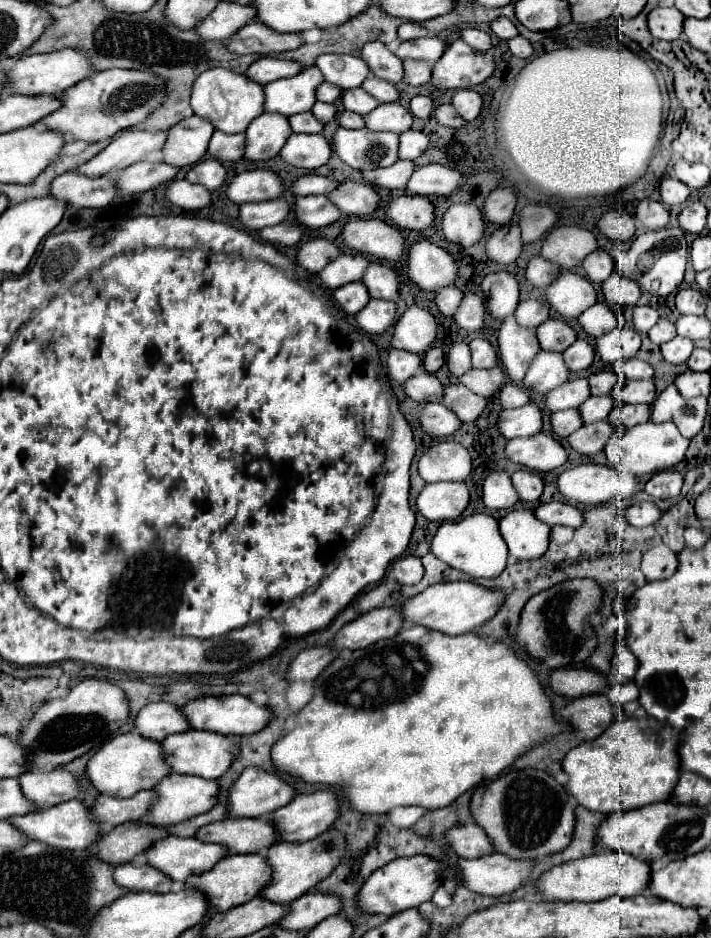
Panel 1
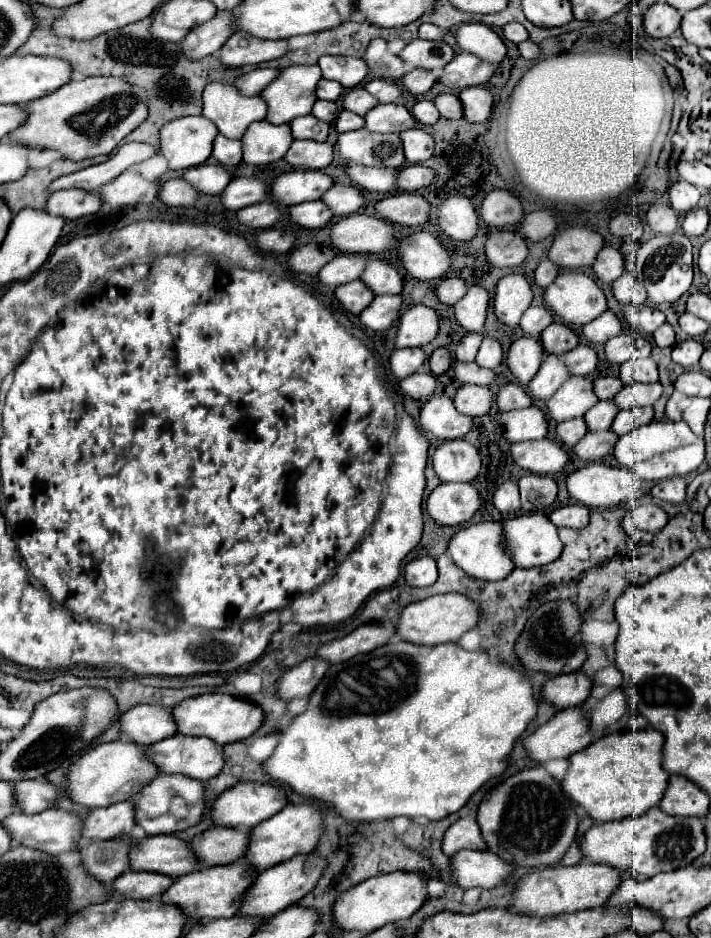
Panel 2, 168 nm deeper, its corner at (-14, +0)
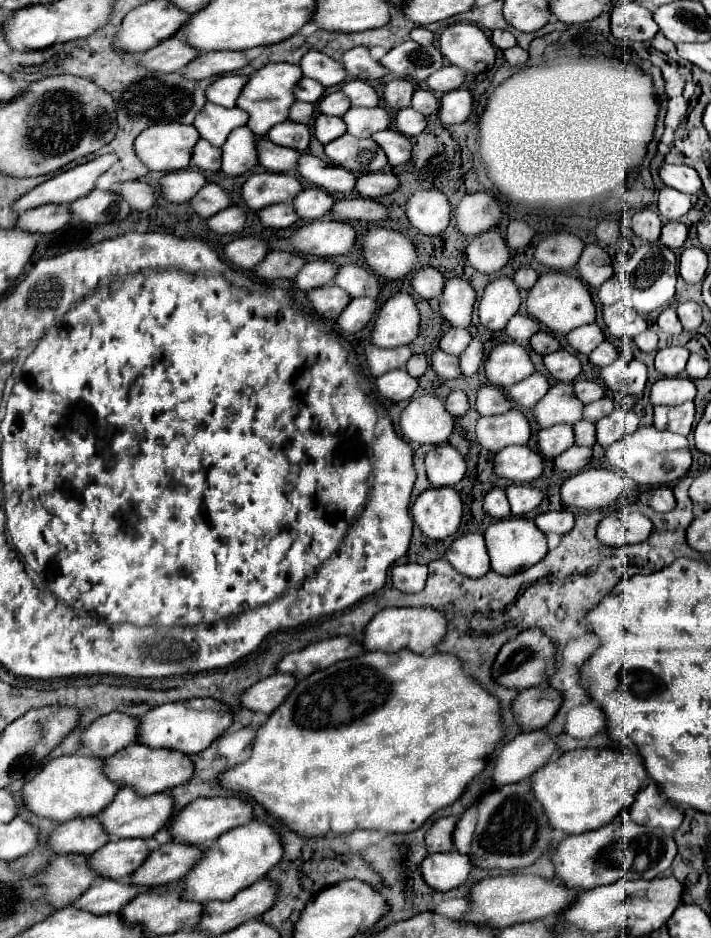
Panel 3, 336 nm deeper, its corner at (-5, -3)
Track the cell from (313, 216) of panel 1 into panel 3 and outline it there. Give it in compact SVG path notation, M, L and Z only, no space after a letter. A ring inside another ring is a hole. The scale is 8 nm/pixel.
M274 204L274 206L262 208L258 212L258 218L268 228L290 228L296 222L300 222L298 216L294 216L292 204Z

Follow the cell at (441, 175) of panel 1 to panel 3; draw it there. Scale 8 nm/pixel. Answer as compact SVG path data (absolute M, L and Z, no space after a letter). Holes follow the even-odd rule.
M374 172L358 178L356 190L364 198L380 198L394 192L400 186L400 178L392 172Z

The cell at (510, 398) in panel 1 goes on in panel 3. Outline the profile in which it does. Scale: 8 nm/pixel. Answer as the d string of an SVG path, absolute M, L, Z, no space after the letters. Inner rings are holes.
M482 386L478 390L476 398L476 410L480 416L494 416L494 414L504 414L512 410L510 398L504 394L504 390L496 386Z

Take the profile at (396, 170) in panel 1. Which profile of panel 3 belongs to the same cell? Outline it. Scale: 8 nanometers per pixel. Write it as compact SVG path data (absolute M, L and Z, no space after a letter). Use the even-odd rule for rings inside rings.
M302 154L298 172L308 182L328 190L328 192L342 192L342 194L356 194L354 192L354 180L358 180L352 172L344 172L344 168L338 168L334 164L328 164L312 154Z

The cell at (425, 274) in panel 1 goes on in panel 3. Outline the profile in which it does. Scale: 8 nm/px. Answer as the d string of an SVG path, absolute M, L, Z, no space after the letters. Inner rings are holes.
M374 228L362 240L368 266L388 280L402 280L420 268L420 256L408 236L396 230Z

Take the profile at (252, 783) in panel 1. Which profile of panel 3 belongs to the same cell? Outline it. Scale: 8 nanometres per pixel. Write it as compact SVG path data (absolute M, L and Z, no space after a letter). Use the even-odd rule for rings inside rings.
M198 798L194 802L190 802L174 820L174 824L170 826L170 832L174 836L174 840L184 840L188 844L208 844L214 842L218 836L222 836L222 832L228 832L230 828L242 826L246 822L250 822L254 818L254 808L248 800L244 798Z

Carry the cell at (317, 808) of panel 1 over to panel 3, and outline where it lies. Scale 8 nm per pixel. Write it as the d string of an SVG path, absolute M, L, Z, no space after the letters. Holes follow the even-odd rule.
M252 820L210 842L202 860L184 878L184 896L196 902L230 900L248 884L262 880L268 874L268 870L274 868L274 864L278 864L278 860L282 860L280 834L268 822Z

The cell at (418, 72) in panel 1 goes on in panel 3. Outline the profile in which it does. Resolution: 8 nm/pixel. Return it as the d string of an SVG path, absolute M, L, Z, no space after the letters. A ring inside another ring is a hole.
M392 80L384 88L386 104L396 110L410 106L412 94L414 94L414 84L410 80Z

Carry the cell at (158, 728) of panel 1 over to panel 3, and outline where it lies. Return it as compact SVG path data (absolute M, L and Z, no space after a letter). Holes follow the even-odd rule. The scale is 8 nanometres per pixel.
M124 712L100 716L82 734L82 750L96 758L112 756L114 752L138 742L138 724L138 718Z

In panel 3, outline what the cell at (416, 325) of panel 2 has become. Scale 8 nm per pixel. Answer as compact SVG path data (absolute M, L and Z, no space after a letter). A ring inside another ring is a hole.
M398 292L386 300L376 316L372 344L378 348L398 348L414 342L420 330L420 314L410 294Z

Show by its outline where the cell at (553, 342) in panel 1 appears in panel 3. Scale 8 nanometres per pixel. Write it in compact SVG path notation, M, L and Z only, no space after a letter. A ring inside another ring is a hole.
M538 332L538 334L532 336L530 346L532 346L538 354L546 356L546 354L550 354L550 352L556 352L556 350L560 348L560 342L558 342L550 332Z

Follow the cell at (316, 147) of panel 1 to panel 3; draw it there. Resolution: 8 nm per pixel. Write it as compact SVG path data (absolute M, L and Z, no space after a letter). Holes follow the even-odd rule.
M260 140L258 144L258 160L260 164L270 172L290 172L298 168L298 156L300 152L294 152L290 148L282 148L278 144L272 144L270 140Z

